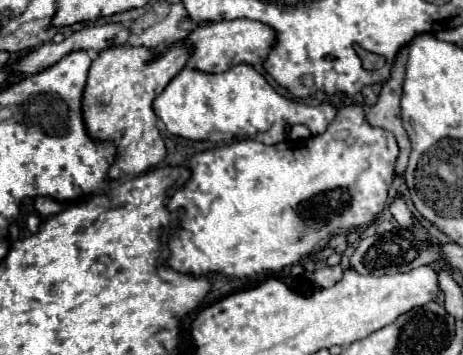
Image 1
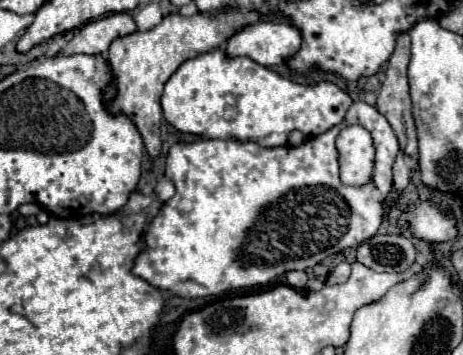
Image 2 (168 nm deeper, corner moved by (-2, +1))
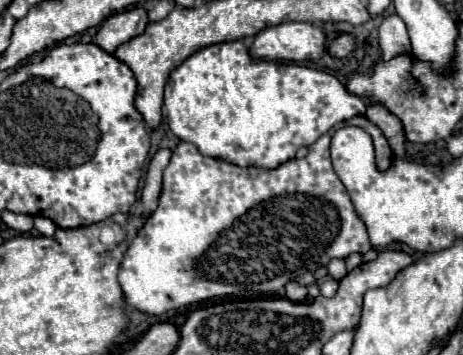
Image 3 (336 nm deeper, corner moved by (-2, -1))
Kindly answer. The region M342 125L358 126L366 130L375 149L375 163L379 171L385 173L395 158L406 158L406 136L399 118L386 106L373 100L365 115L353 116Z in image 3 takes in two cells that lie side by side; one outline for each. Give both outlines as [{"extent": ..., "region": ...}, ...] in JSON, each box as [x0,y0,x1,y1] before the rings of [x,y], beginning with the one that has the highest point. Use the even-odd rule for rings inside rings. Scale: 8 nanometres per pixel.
[{"extent":[365,100,407,158],"region":[[[374,100],[367,106],[365,116],[374,122],[374,125],[378,126],[378,129],[382,130],[386,139],[388,139],[388,143],[390,143],[394,157],[406,158],[407,139],[402,121],[396,115],[392,114],[390,110],[386,109],[386,106]]]},{"extent":[342,115,395,173],"region":[[[358,115],[344,121],[342,125],[358,126],[366,130],[374,142],[375,163],[377,164],[378,170],[385,173],[390,169],[390,166],[392,166],[395,160],[392,148],[390,148],[390,143],[388,143],[388,139],[386,139],[382,130],[378,129],[378,126],[375,126],[374,122],[366,118],[365,115]]]}]

